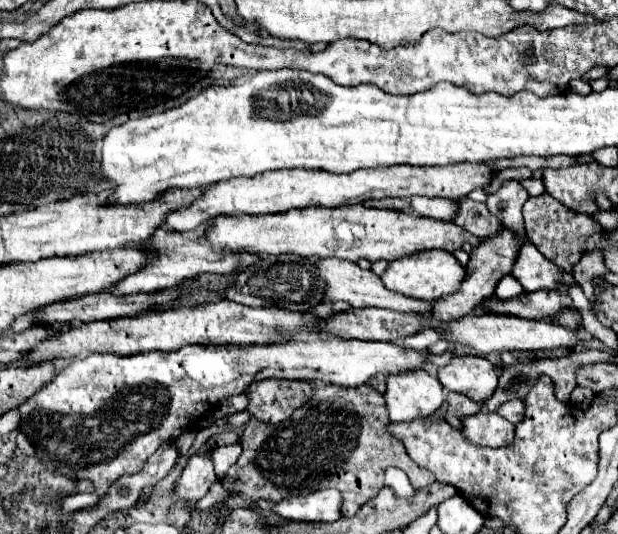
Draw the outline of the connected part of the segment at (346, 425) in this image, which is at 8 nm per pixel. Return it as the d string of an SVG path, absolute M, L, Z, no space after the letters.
M319 384L315 388L315 394L311 396L311 402L307 406L295 410L295 414L279 424L279 426L263 426L261 422L257 424L253 418L247 422L245 432L243 432L243 452L235 466L229 468L229 472L219 478L221 486L231 492L229 498L221 500L215 504L217 510L227 510L227 508L247 508L249 504L257 500L285 500L295 494L309 494L321 488L335 488L343 496L343 506L341 506L341 516L355 516L355 512L371 500L381 488L383 488L383 474L385 468L395 466L401 468L413 488L423 488L435 482L435 476L423 468L413 468L411 458L405 452L405 446L399 438L395 438L389 432L389 412L383 394L379 394L373 386L363 384L357 388L339 388L331 384Z

